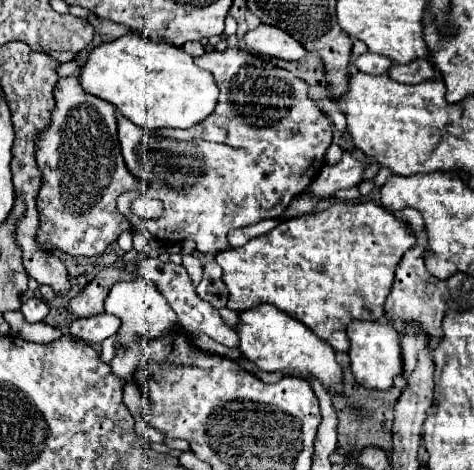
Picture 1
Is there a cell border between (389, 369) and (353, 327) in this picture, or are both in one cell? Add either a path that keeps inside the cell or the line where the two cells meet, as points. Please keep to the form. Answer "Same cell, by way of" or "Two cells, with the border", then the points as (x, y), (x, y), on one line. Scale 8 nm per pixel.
Same cell, by way of (390, 355), (373, 331)

